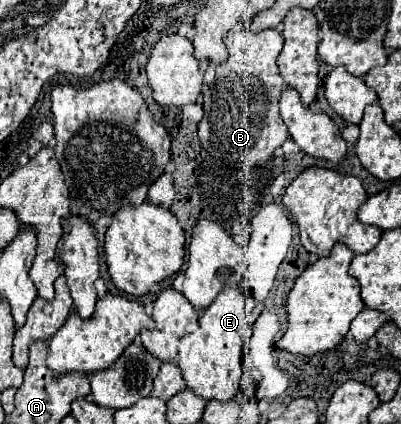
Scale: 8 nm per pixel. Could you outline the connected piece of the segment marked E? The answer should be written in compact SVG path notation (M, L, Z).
M228 286L216 300L202 312L200 328L192 336L184 338L178 354L178 368L186 380L186 388L204 400L228 402L240 390L240 378L244 374L242 358L250 340L250 328L260 316L264 306L248 296L240 286Z

